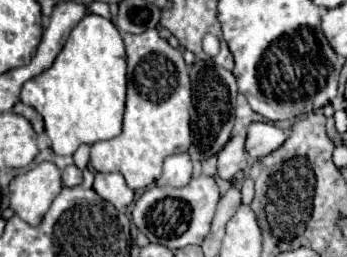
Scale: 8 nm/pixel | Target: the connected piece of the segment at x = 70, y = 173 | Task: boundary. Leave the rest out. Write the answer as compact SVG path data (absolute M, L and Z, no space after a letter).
M69 165L69 167L65 167L63 169L63 173L61 173L61 177L63 177L63 185L65 187L75 187L75 185L81 185L81 169L77 169L75 165Z

